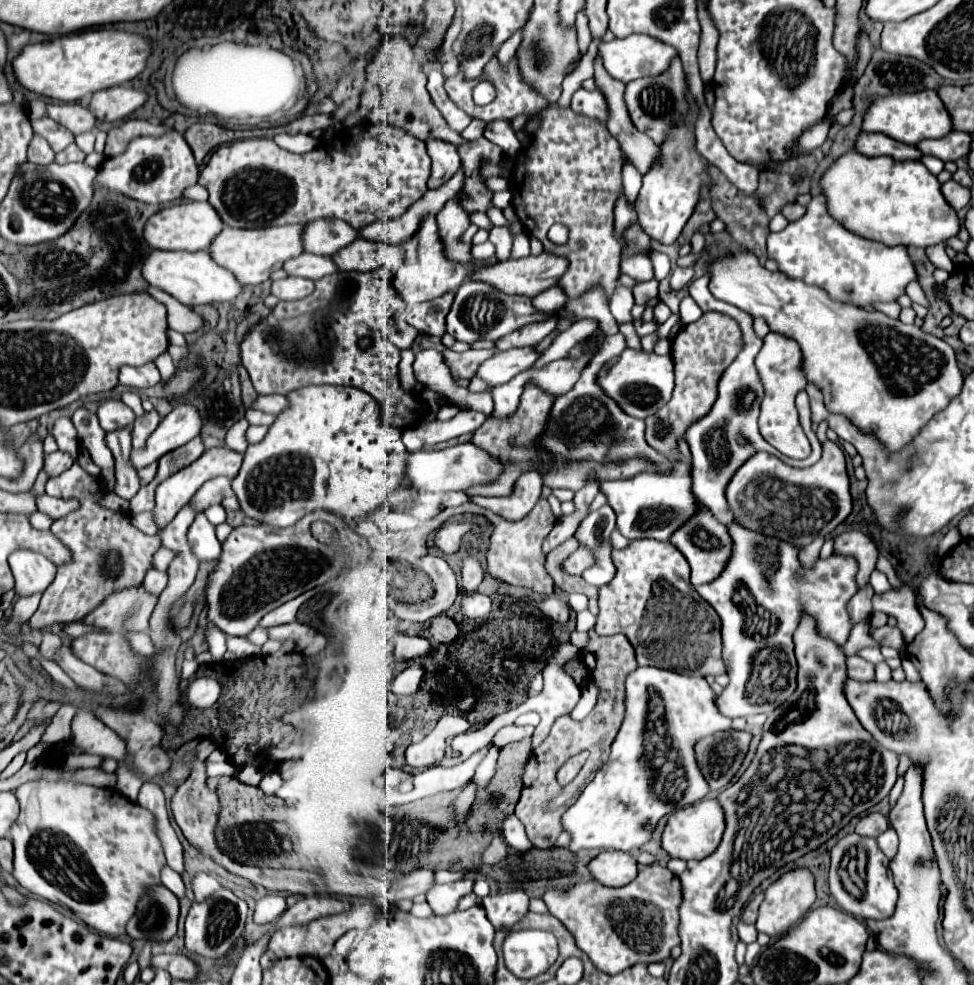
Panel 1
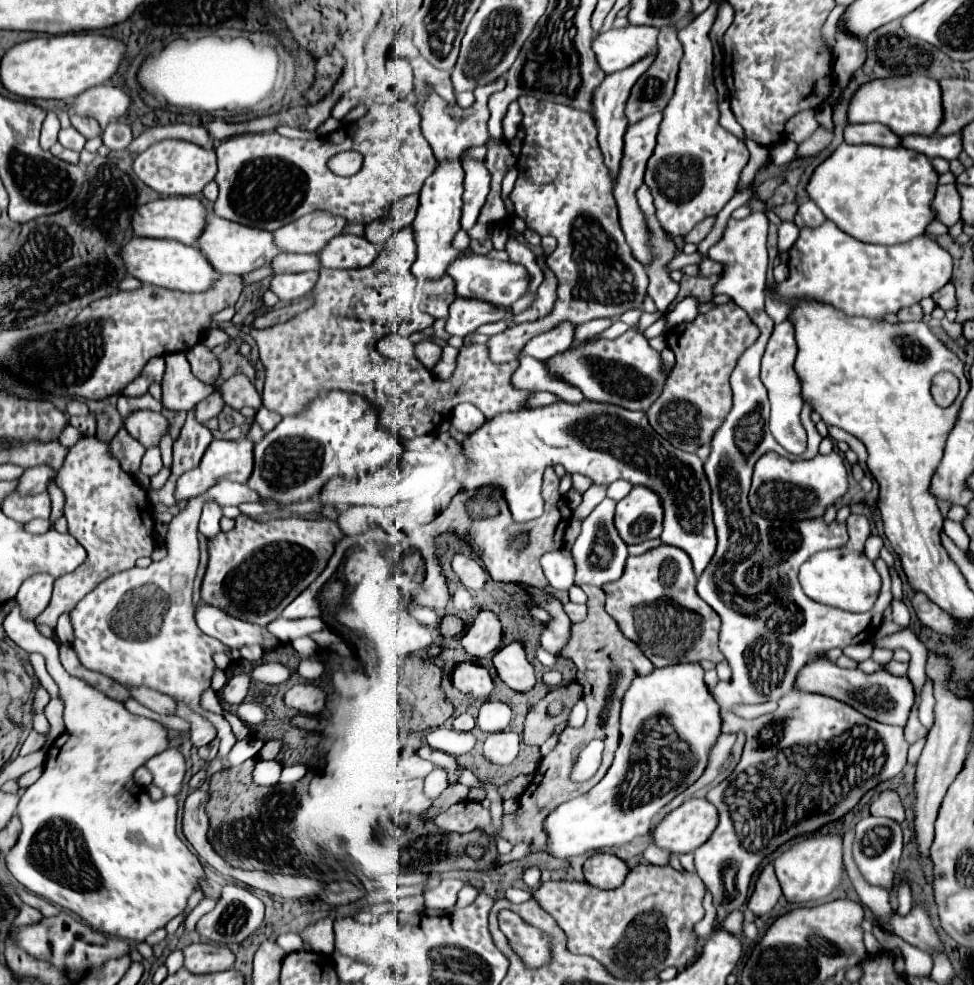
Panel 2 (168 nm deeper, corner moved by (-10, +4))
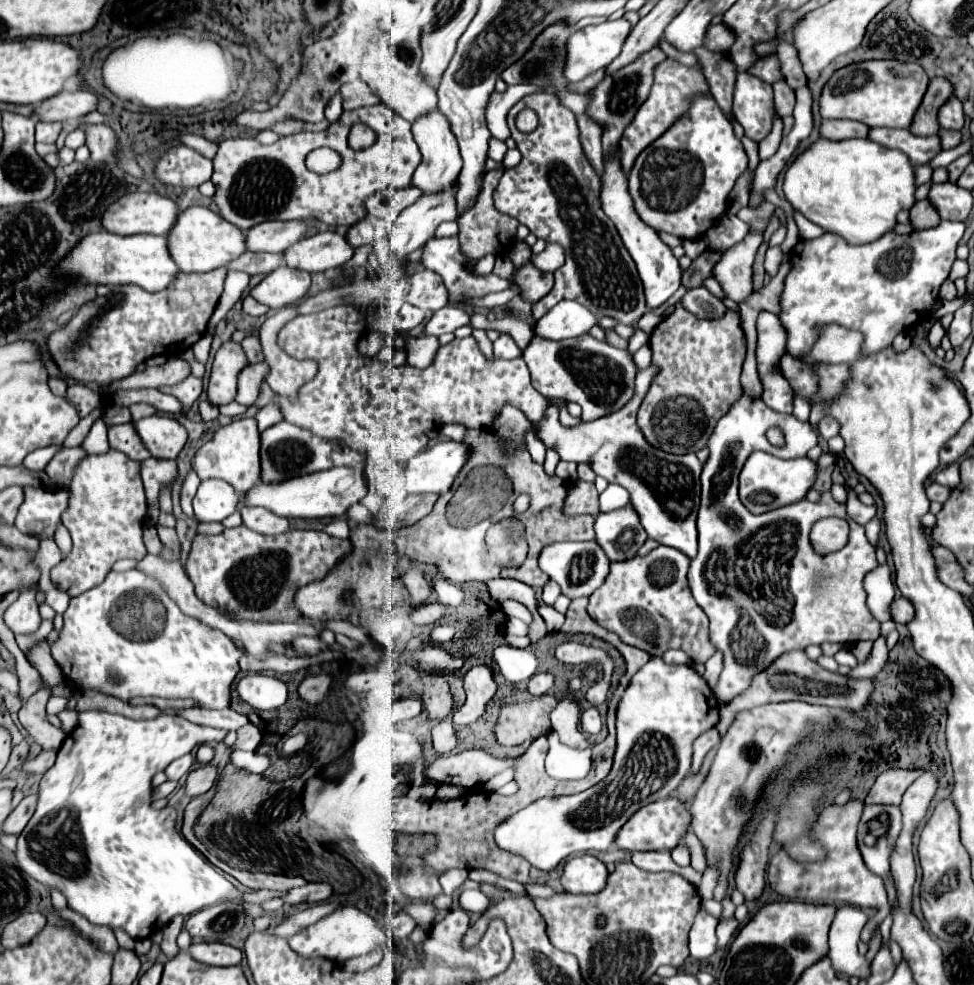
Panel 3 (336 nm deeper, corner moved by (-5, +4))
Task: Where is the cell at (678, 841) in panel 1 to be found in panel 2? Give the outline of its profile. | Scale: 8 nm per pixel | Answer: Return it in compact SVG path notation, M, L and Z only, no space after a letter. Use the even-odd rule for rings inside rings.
M690 799L660 821L654 843L676 855L692 853L712 837L716 827L716 807L708 799Z

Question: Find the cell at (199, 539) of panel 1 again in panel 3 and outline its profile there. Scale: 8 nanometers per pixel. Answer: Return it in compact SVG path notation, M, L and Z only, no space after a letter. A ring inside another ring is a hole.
M223 479L201 481L197 495L193 499L193 509L197 521L223 521L229 517L239 503L235 489Z

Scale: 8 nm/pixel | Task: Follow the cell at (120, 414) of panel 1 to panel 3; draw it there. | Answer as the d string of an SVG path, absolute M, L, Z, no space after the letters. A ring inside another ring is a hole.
M151 415L137 421L135 427L153 457L177 459L177 455L187 443L185 427L179 421L169 419L169 417Z

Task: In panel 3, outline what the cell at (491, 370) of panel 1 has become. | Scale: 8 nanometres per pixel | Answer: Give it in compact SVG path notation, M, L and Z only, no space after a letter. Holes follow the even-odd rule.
M561 301L535 323L535 333L547 339L569 339L587 333L595 323L597 317L581 303Z

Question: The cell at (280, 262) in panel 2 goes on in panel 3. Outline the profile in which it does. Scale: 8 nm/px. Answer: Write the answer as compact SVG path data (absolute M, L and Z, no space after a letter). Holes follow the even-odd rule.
M247 251L227 265L227 269L243 271L247 275L259 275L259 273L267 275L277 267L287 267L283 265L281 253L267 253L267 251Z

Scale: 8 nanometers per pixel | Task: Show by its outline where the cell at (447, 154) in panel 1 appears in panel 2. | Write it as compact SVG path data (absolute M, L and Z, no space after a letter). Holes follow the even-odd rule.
M490 83L486 87L476 87L476 103L470 109L452 107L446 101L442 101L436 93L432 93L424 103L418 101L418 111L420 111L420 117L422 117L422 133L424 133L426 141L430 143L438 161L460 159L464 149L468 149L472 145L484 145L486 143L486 139L488 139L486 121L490 117L486 101L488 101L490 95L492 95Z

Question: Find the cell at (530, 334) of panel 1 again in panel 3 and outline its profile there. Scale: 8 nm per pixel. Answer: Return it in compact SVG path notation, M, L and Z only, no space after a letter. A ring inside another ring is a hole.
M527 261L525 265L519 267L515 283L523 289L523 299L535 303L553 289L553 273L539 271L531 261Z

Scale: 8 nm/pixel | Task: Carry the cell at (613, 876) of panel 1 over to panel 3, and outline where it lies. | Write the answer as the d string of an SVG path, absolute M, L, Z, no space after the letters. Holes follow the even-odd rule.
M579 855L565 863L561 885L567 893L589 895L599 893L607 885L607 867L593 855Z

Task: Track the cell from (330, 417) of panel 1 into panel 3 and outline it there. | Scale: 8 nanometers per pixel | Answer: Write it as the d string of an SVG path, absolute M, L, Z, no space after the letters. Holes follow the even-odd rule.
M281 421L261 433L261 481L281 481L289 479L301 473L315 473L323 469L333 469L341 465L355 465L363 461L363 455L355 451L347 451L343 443L339 441L329 441L329 439L319 439L311 431L291 425L287 421Z

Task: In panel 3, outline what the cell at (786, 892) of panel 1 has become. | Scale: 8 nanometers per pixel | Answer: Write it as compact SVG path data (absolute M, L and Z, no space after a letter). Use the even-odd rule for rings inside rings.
M849 799L845 805L829 805L821 811L817 825L813 829L815 839L819 839L827 851L827 859L823 863L791 863L785 851L777 851L767 867L767 883L779 895L793 899L793 901L807 901L807 903L851 903L863 909L877 909L889 911L885 885L875 873L867 869L863 857L857 847L857 825L863 813L865 801L863 799Z

